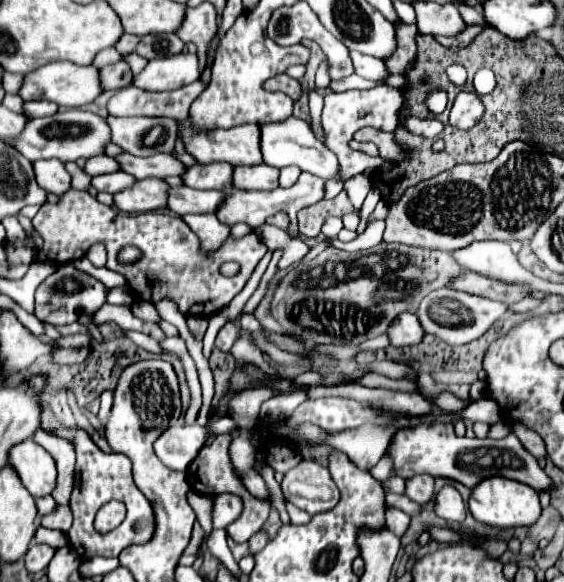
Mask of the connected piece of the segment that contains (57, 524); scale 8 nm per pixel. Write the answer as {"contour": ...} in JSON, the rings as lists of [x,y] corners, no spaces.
{"contour":[[[56,506],[52,514],[40,516],[40,526],[44,528],[56,528],[60,532],[68,532],[70,524],[72,524],[72,512],[68,506]]]}

